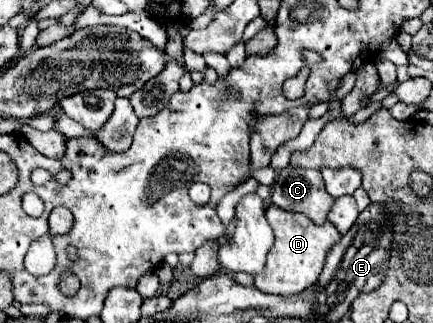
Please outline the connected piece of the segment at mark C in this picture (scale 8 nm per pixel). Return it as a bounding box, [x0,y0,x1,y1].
[272,167,334,225]

